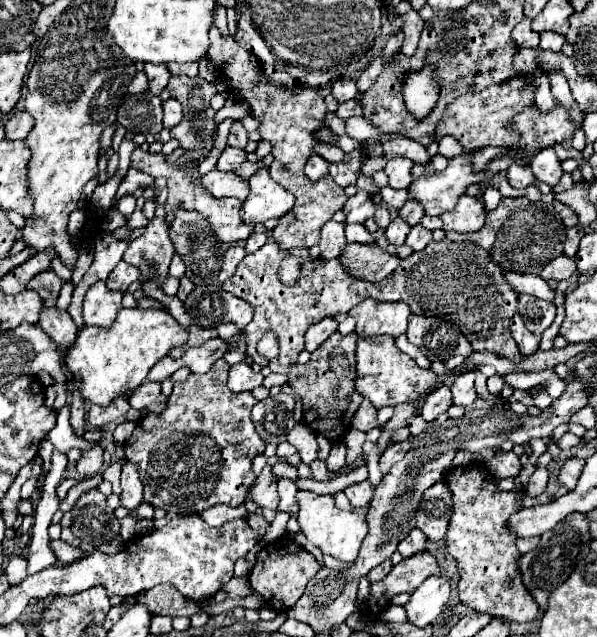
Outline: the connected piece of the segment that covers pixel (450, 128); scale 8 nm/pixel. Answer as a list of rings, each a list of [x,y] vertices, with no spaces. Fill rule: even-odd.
[[[514,76],[502,84],[492,84],[478,94],[464,94],[456,98],[456,102],[452,102],[452,106],[448,106],[444,112],[444,118],[436,130],[436,138],[440,140],[442,136],[452,134],[466,148],[466,152],[480,150],[484,146],[518,146],[520,134],[508,128],[508,122],[524,108],[534,104],[534,92],[536,86],[528,76]]]

